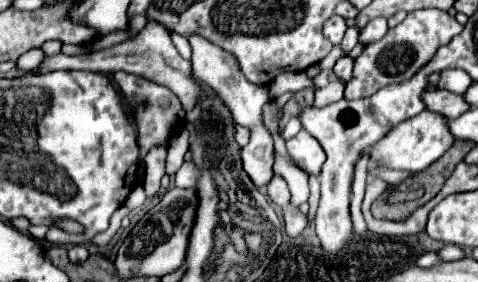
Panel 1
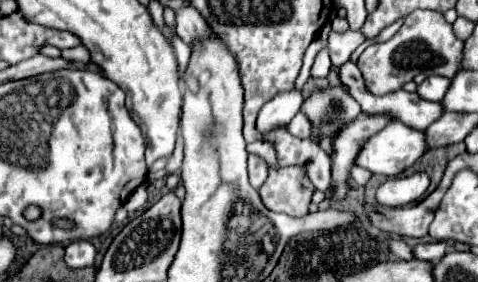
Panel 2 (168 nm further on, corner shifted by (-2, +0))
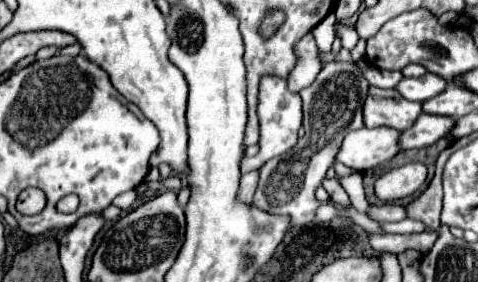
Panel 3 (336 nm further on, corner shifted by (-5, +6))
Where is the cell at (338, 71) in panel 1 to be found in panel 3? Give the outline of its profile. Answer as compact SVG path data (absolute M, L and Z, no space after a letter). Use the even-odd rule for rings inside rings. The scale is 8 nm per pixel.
M371 87L369 97L363 105L365 127L391 127L391 129L409 129L413 121L421 115L421 103L407 101L399 97L395 89Z

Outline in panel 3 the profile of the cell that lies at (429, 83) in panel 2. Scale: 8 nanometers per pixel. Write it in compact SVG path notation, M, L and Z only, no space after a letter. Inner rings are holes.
M425 73L423 77L417 77L417 79L403 77L395 89L399 91L401 97L423 103L423 101L439 95L441 91L445 91L445 85L447 85L447 81L443 77L437 77L435 73Z

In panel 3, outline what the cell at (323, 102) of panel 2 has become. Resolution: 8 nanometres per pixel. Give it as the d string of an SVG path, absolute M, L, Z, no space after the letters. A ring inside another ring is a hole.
M355 61L325 63L317 79L309 87L301 89L305 135L289 153L269 159L269 163L259 169L259 185L253 207L265 213L289 217L291 227L303 227L311 223L315 219L315 209L319 207L315 189L321 185L327 169L333 165L343 137L349 131L363 127L361 109L367 95L369 81L363 77L363 71Z

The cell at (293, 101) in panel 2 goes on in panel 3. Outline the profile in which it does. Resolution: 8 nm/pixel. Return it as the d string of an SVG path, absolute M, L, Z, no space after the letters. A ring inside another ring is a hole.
M307 33L305 37L301 37L301 41L297 41L295 53L297 53L297 65L293 67L293 71L287 77L289 91L301 91L301 89L305 89L309 83L315 81L317 73L323 67L321 53L319 53L317 43L315 43L315 39L313 39L311 33Z

